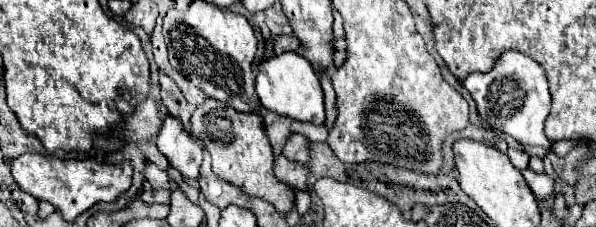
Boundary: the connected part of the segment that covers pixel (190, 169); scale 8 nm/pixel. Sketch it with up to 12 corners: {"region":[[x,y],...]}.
{"region":[[167,117],[157,149],[185,179],[197,179],[199,139]]}

